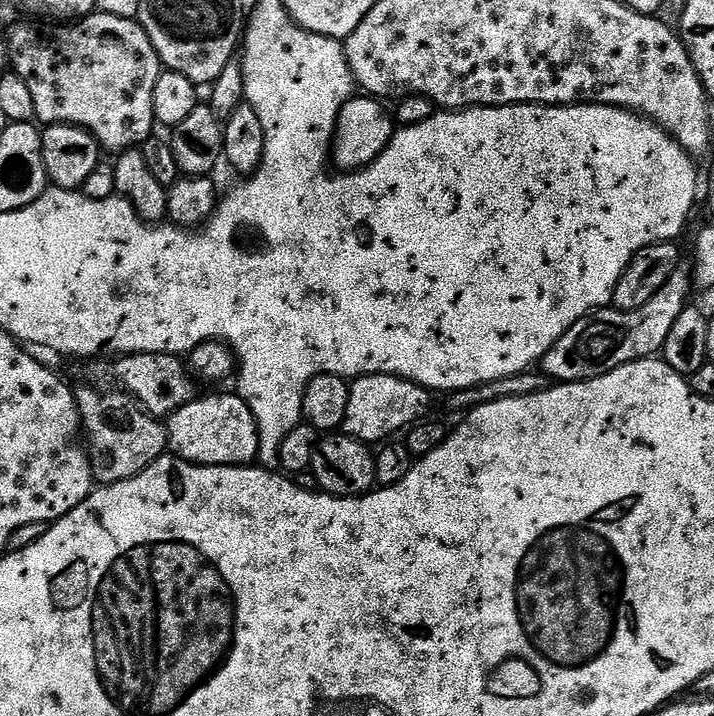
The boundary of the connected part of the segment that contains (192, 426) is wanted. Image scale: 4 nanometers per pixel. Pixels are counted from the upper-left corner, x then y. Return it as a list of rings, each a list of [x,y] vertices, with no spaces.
[[[240,395],[204,396],[192,400],[166,420],[167,451],[177,460],[210,466],[248,466],[258,457],[258,430],[250,406]]]

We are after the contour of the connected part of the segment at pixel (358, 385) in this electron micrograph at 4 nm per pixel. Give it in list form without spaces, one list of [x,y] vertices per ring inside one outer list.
[[[370,374],[355,377],[348,385],[350,402],[346,402],[343,435],[369,446],[391,441],[403,428],[416,424],[432,408],[433,393],[409,380],[390,374]]]

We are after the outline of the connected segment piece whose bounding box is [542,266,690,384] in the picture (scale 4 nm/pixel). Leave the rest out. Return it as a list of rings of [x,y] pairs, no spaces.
[[[681,266],[674,270],[662,290],[658,290],[658,294],[654,294],[646,306],[629,312],[609,306],[588,313],[574,322],[574,326],[570,326],[570,330],[566,330],[566,334],[554,342],[554,346],[550,346],[542,361],[543,375],[552,382],[573,384],[605,376],[610,374],[610,370],[618,370],[618,366],[626,366],[635,360],[655,357],[663,349],[678,316],[689,307],[688,288],[690,272],[687,267]]]

